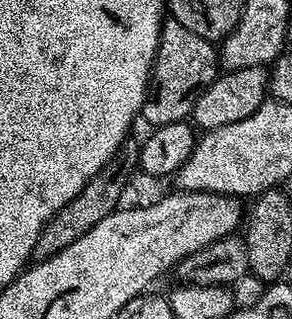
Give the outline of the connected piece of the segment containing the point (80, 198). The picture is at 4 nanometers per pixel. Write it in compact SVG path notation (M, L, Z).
M127 138L122 142L121 149L107 162L107 166L103 166L103 170L99 170L99 174L95 174L95 178L91 178L91 182L87 182L87 186L83 186L83 190L79 190L79 194L71 198L71 202L67 202L67 206L63 206L63 210L56 212L41 228L39 238L33 247L32 259L46 260L59 254L59 250L67 250L67 246L71 246L71 242L76 242L78 238L83 238L83 234L87 234L91 226L103 222L107 214L117 211L122 203L121 195L129 184L129 175L132 174L133 168L135 172L138 164L138 141Z

